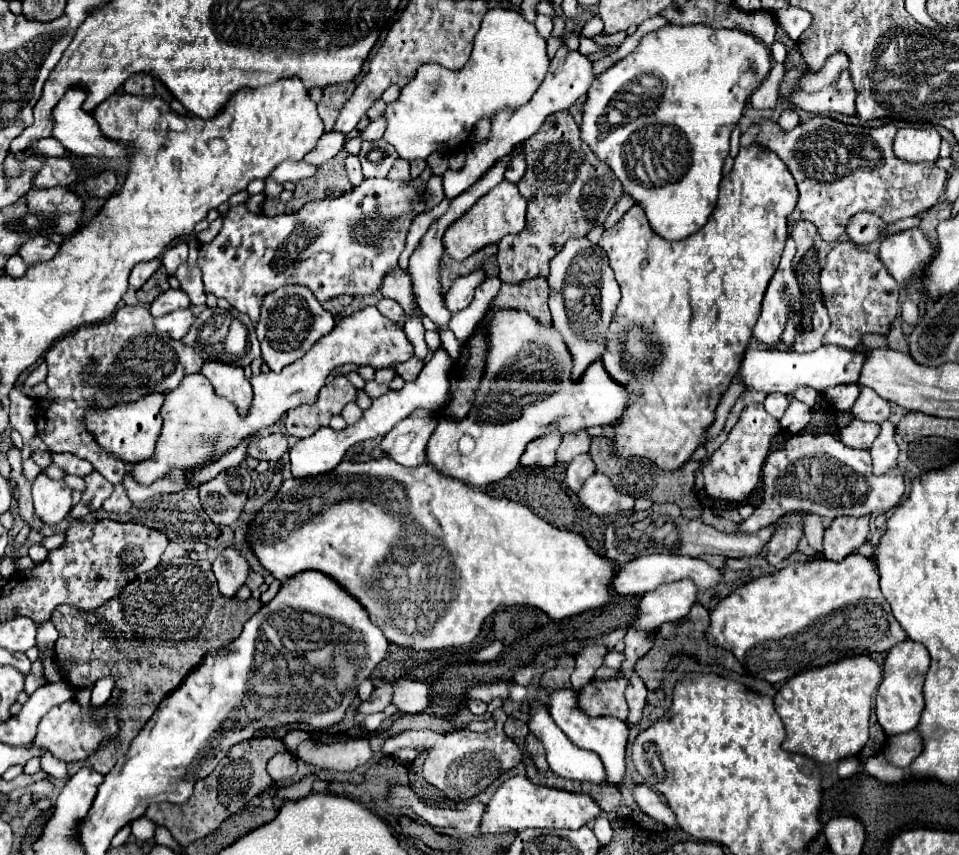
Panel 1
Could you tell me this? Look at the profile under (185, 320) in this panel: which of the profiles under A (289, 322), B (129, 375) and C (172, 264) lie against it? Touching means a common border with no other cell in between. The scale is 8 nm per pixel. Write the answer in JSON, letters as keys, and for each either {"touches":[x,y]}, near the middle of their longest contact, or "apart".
{"A":"apart","B":{"touches":[164,333]},"C":"apart"}

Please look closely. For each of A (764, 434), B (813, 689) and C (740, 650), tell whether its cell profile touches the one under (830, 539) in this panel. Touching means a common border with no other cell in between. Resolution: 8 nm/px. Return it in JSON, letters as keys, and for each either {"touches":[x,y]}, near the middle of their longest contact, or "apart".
{"A":"apart","B":"apart","C":{"touches":[841,560]}}

